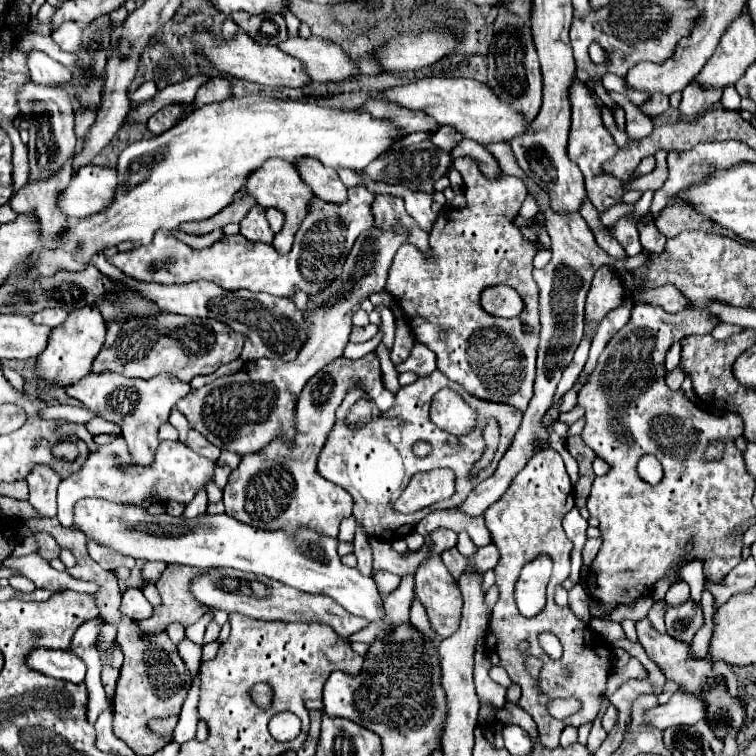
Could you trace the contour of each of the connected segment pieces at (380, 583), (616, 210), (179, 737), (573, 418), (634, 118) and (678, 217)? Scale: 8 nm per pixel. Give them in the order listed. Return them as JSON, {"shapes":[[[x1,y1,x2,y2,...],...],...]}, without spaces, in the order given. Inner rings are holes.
{"shapes":[[[379,571,374,576,373,579,379,588,379,592,383,594,383,596,387,596,389,592,393,592,397,586,399,586,399,582,401,582,401,578,395,574,391,574,387,571]],[[615,204,615,206,611,206,609,210,601,212,601,214,599,214,599,220,601,220,603,226,611,226,611,224,615,224,621,216,627,216,631,210,633,210,631,204]],[[199,678,195,682,195,686,191,688,183,708,181,708,181,716,179,716,179,722,175,726,175,732,173,732,173,740,183,744,187,740,195,738,195,728,197,728,197,702,199,702]],[[576,405,569,412,560,414,559,420,570,426,575,423,578,419,583,417,583,415,584,409,581,408,579,405]],[[613,92,611,98,617,100,617,104,623,106,623,110,625,110,625,114,627,114,627,134,629,134,631,138,641,140,641,138,645,138,647,134,651,134,651,130,653,130,651,118,647,118,643,112,639,112,639,108,633,106,625,96,619,96,619,94]],[[673,204,663,208,657,216,655,216,655,226,657,230,667,236,667,238,675,238,677,234,685,232,685,230,693,230,693,228,703,228,707,220,699,218,695,214,695,210,691,210,691,206,683,206,683,204]]]}

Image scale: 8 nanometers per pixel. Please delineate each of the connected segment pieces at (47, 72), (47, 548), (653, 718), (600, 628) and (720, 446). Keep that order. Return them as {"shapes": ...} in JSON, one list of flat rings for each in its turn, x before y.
{"shapes":[[[31,48,27,52,27,66,31,72,31,80,39,84,63,84,69,86,71,70,63,64,49,58,45,52]],[[39,532,35,534,35,540,37,540,37,554,41,558,45,558,47,562,51,562,53,558,59,556,59,544,55,542,55,538,47,532]],[[675,692,665,706,655,706,643,714,643,720,653,728,665,730,669,726,697,724,705,716,703,700,693,694]],[[593,618,589,622,589,628,593,628,605,642,613,644,617,642,619,638,625,638,623,630,619,628,619,622,605,622,605,620,599,620,599,618]],[[713,440,713,442,709,443,709,448,705,451,703,458,705,460,719,460,723,455,725,450,725,445,721,440]]]}

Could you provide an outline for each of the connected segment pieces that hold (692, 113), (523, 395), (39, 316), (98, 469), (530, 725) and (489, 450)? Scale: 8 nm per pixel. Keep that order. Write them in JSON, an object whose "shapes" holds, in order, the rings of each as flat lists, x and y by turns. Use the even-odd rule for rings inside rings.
{"shapes":[[[697,80,687,84,687,90,683,90,683,100,681,100,681,120,689,122,697,116,697,112,705,110,713,102,717,102,723,94,723,88,703,88]],[[461,156,453,162,453,166,461,172,465,180,465,198,467,206,463,210,445,210,435,220,435,226,429,234,431,258,421,254,415,246,403,244,389,268,389,278,385,290,393,294,403,308,409,326,413,328,415,340,423,342,437,354,437,368,453,382,461,384,471,396,503,402,515,406,519,412,527,410,529,400,533,398,533,382,535,382,535,360,539,346,539,286,531,276,533,256,537,248,533,242,525,240,521,230,513,224,513,216,519,212,523,198,527,196,527,188,521,178,509,176,501,172,497,178,487,178,477,160,469,156],[507,284,519,292,525,302,523,314,511,320,497,318,487,314,481,306,481,292,489,286]],[[45,308,45,310,41,310,41,312,31,316,31,320,35,324,45,324,49,328,55,328,55,326,63,324,65,318,67,318,67,312,61,310,61,308]],[[119,434,109,444,99,446,95,452,89,452,83,468,73,472,59,484,59,522,71,526,71,508,81,498,103,498,111,502,125,504,143,504,143,502,179,502,187,506,199,490,205,490,215,478,215,462,195,454,181,442,161,442,155,458,149,466,133,464,125,438]],[[507,702,505,706,497,712,496,718,499,719,502,724,505,723,505,725,517,723,531,734,533,744,535,744,535,740,537,740,539,736,537,725,532,717,517,704]],[[487,418,487,424,483,428,483,438,485,438,485,452,481,456,479,462,475,462,473,470,471,470,471,476,477,476,483,468,489,466,489,462,493,460,493,454,497,450,497,442,499,442,499,422,495,418]]]}

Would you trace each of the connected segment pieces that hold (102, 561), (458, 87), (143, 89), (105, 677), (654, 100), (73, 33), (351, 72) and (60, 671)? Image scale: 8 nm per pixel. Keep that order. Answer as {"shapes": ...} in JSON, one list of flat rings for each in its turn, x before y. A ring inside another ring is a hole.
{"shapes":[[[87,542,87,550,89,550,89,556,99,564,103,566,105,570,117,570,121,566,125,568,133,568,135,566,135,560,133,558,127,558,123,554,115,554,113,550,103,550,103,546,99,546,97,542]],[[427,76,419,78,411,84,403,86,393,86,379,96,389,102,397,104,407,110,419,110,425,112,429,118,433,118,439,126,453,126,457,132,461,132,465,138,477,140,479,144,489,144,489,142,501,142,501,140,511,140,523,132,527,132,529,126,525,126,523,116,509,106,503,106,499,98,491,92,489,86,477,80,469,78,439,78,439,76]],[[153,80,144,83,140,88,138,88,135,92,129,93,130,101,146,101,157,93,158,89]],[[103,666,103,670,101,670,101,682,103,682,103,688,105,688,105,692,107,692,107,696,109,696,109,698,113,698,113,694,115,694,117,674,119,674,117,670,107,668,107,666]],[[655,94,655,96,651,96,651,100,647,102,647,104,643,104,641,106,641,110,645,112,645,114,649,114,649,116,659,116,659,114,663,114,665,110,669,108,669,98,665,96,665,94]],[[63,22,53,34,53,42,65,52,77,52,81,46,81,26,77,22]],[[287,38,277,44,279,50,297,58,303,64,303,72,315,82,329,80,345,80,355,76,355,68,351,66,351,58,339,50,331,40,323,38]],[[35,648,27,654,25,664,31,670,39,670,41,674,61,678,67,682,83,682,85,680,85,664,79,658,73,658,67,650,47,650]]]}

